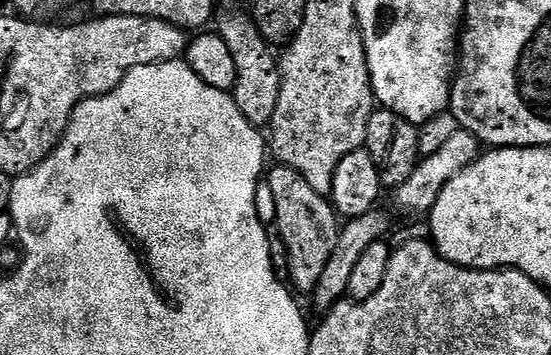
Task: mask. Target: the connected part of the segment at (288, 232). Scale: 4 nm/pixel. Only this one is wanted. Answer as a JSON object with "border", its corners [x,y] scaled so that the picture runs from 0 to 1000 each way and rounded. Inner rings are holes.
{"border":[[[490,470],[485,485],[485,518],[486,507],[488,541],[495,549],[495,597],[503,606],[499,651],[514,670],[514,693],[521,693],[525,718],[523,797],[541,825],[546,820],[566,828],[572,806],[579,806],[586,761],[593,761],[601,715],[608,715],[608,693],[615,682],[621,648],[615,611],[604,594],[603,572],[572,535],[564,535],[557,501],[550,501],[550,490],[543,490],[534,473]]]}

